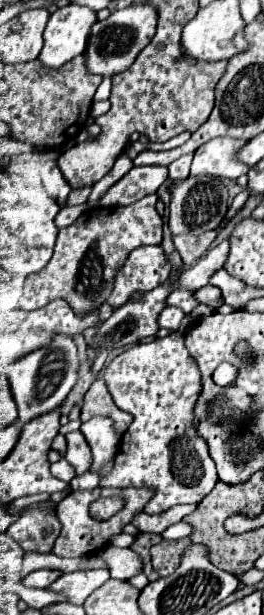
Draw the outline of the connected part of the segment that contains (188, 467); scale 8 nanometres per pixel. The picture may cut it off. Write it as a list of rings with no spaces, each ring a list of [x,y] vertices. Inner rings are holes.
[[[174,332],[163,339],[155,339],[151,343],[137,343],[131,349],[117,355],[103,373],[103,379],[107,383],[107,389],[115,401],[115,405],[127,413],[133,415],[131,427],[125,431],[115,465],[111,473],[101,479],[101,487],[149,487],[153,491],[151,501],[145,505],[144,512],[149,515],[159,515],[161,511],[167,511],[173,505],[179,503],[199,503],[217,483],[217,471],[215,463],[209,457],[207,443],[199,437],[199,433],[193,427],[193,405],[200,395],[201,374],[198,366],[185,349],[184,336],[180,332]],[[171,367],[179,367],[179,381],[175,379],[175,385],[171,381]]]

